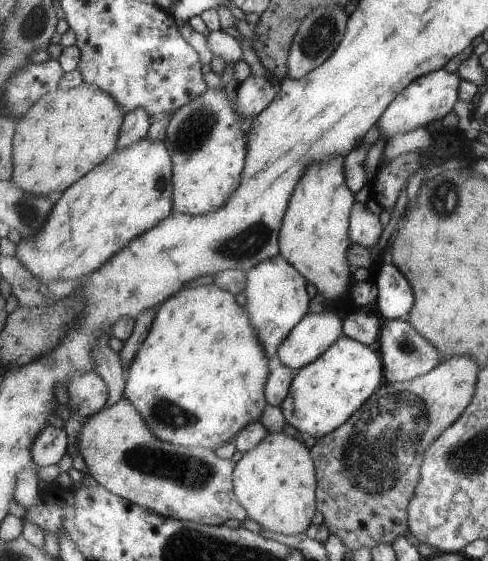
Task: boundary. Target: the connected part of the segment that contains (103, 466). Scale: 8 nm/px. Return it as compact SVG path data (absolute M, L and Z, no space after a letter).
M122 398L112 407L106 407L82 422L78 450L92 477L114 495L125 497L144 509L156 512L165 518L186 520L209 526L222 526L230 519L244 521L249 513L240 503L235 492L235 464L232 460L218 457L213 449L202 446L179 446L165 442L152 433L137 407Z

